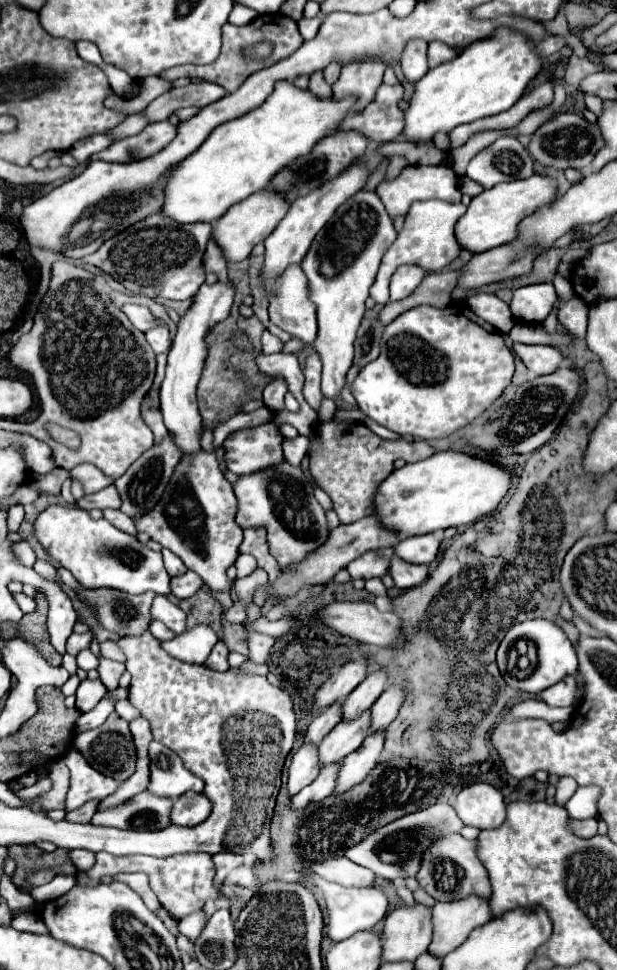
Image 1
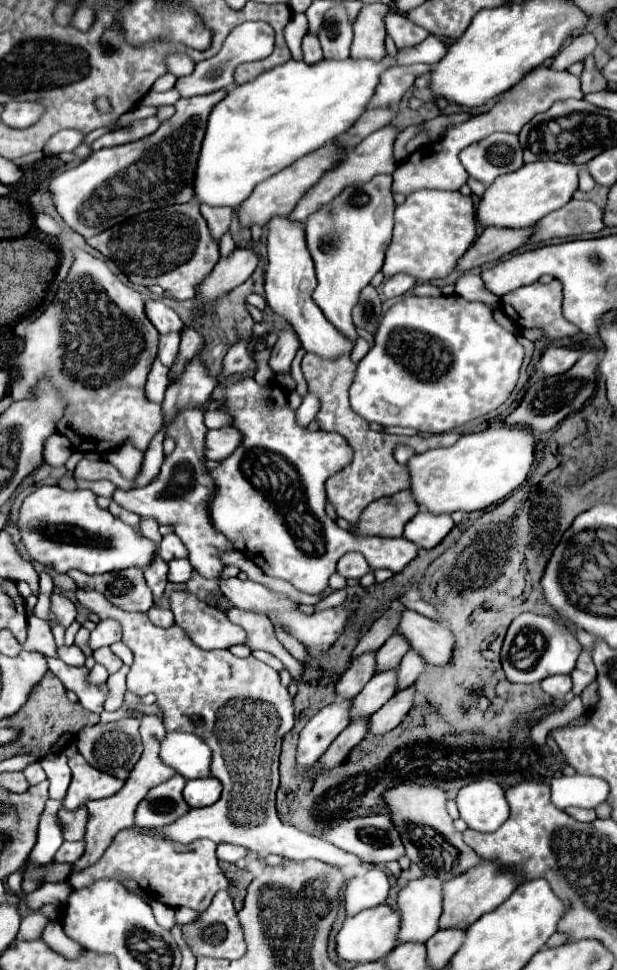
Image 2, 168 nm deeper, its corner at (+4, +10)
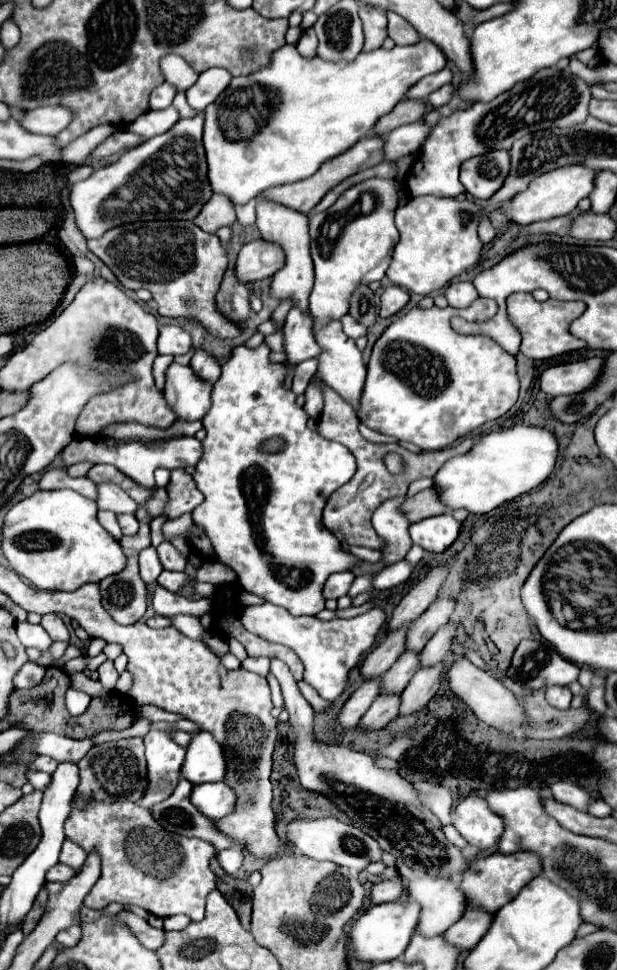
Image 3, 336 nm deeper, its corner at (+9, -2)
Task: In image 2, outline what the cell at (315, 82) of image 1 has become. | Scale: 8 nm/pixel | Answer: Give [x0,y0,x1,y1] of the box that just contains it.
[302,36,322,64]

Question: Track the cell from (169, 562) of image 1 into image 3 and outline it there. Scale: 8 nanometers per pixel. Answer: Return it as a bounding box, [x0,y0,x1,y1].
[157,542,187,570]

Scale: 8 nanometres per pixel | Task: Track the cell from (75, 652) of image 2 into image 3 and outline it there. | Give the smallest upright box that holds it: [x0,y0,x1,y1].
[17,622,51,650]

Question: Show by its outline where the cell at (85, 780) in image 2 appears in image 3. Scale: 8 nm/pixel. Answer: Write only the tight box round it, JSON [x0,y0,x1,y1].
[65,800,215,922]

